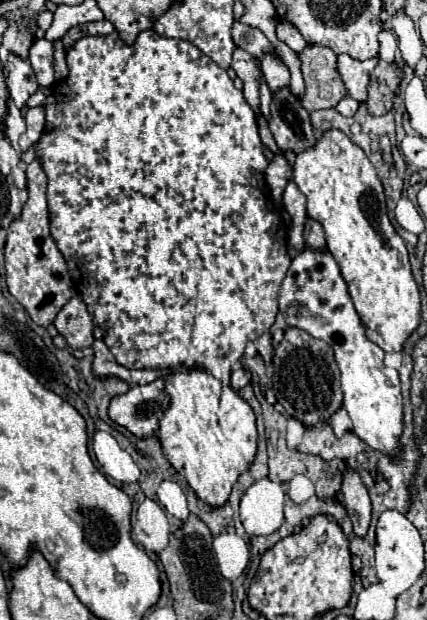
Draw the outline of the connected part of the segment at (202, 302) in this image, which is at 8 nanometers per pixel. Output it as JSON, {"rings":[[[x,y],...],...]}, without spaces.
{"rings":[[[144,30],[138,34],[136,42],[132,46],[128,46],[126,42],[120,40],[118,32],[112,32],[110,36],[86,36],[86,38],[80,38],[74,48],[66,54],[66,62],[68,62],[68,68],[70,68],[70,74],[66,80],[60,80],[56,82],[52,88],[50,88],[50,96],[48,96],[48,102],[44,104],[46,108],[46,130],[40,138],[40,142],[36,144],[36,154],[44,160],[44,172],[48,174],[48,210],[50,210],[50,234],[52,238],[56,240],[56,246],[58,250],[64,254],[64,260],[68,264],[68,272],[72,276],[72,282],[74,286],[80,286],[78,288],[78,294],[82,296],[82,300],[86,302],[88,310],[92,312],[94,316],[94,322],[102,328],[106,328],[106,346],[110,348],[110,352],[114,354],[116,362],[124,368],[152,368],[152,369],[165,369],[166,366],[170,368],[176,368],[176,374],[168,374],[166,376],[166,392],[170,394],[170,408],[164,412],[164,418],[160,420],[160,430],[158,430],[158,440],[162,444],[162,450],[168,458],[168,462],[176,468],[176,472],[184,478],[184,482],[190,486],[190,490],[210,508],[222,508],[230,496],[230,490],[232,486],[236,484],[236,480],[240,478],[240,474],[248,472],[252,462],[254,462],[254,456],[256,456],[256,420],[254,420],[254,412],[252,408],[238,396],[238,392],[234,392],[230,388],[230,372],[232,372],[232,364],[238,362],[242,358],[242,352],[244,352],[244,346],[246,342],[252,342],[256,340],[258,336],[262,336],[264,332],[270,330],[270,326],[274,324],[274,318],[278,314],[278,290],[280,290],[280,284],[290,268],[290,258],[286,254],[288,250],[288,230],[284,228],[284,224],[280,222],[278,214],[274,212],[272,208],[272,198],[270,198],[270,190],[268,190],[268,184],[264,180],[264,170],[268,166],[268,160],[264,158],[262,154],[262,142],[260,142],[260,136],[258,136],[258,124],[256,124],[256,116],[252,112],[252,108],[248,106],[248,102],[244,100],[242,96],[242,90],[238,90],[234,84],[232,84],[232,78],[226,74],[226,70],[222,70],[220,66],[216,66],[216,62],[212,58],[208,58],[206,54],[202,54],[196,46],[192,46],[190,42],[186,40],[176,40],[176,38],[164,38],[160,34],[152,34],[152,30]]]}

